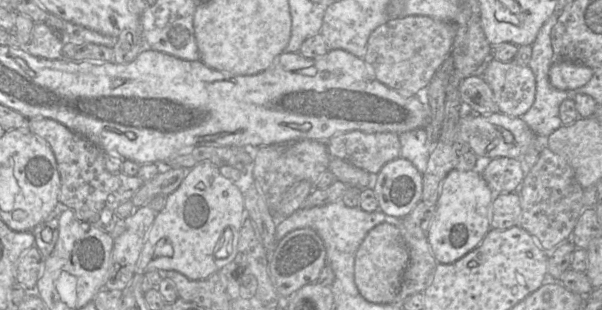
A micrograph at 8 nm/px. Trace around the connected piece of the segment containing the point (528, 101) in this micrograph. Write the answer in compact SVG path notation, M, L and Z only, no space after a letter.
M492 57L484 65L481 76L492 89L499 112L512 117L521 117L533 105L536 95L536 79L529 66L519 65L514 60L501 62Z

